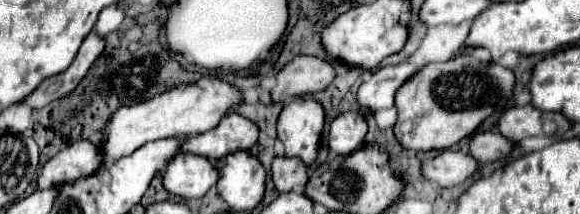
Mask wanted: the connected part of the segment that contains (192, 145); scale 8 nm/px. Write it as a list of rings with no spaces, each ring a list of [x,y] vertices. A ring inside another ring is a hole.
[[[228,113],[218,127],[194,135],[184,143],[184,153],[204,155],[210,161],[218,161],[228,153],[248,151],[258,141],[258,125],[238,113]]]

